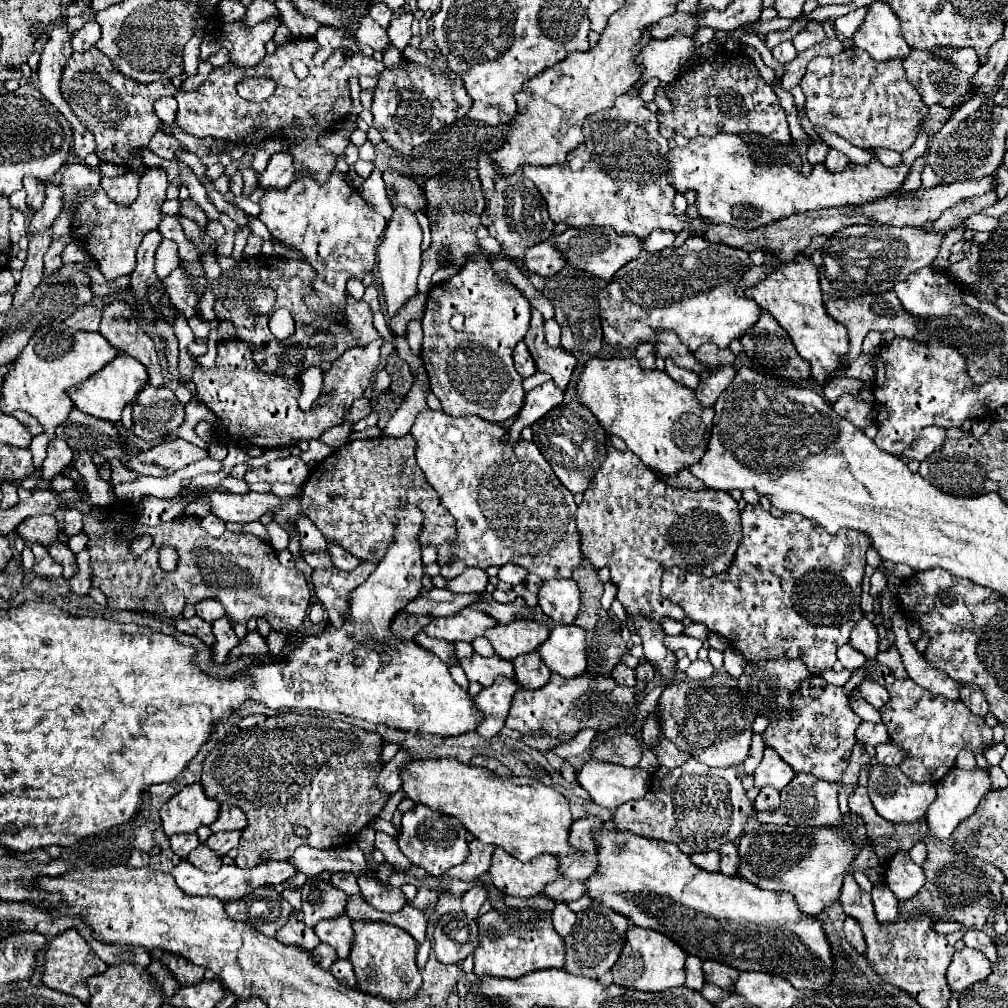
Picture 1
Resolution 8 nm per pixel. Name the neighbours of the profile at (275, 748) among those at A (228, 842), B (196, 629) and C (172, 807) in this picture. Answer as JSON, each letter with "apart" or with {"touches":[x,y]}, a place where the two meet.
{"A":{"touches":[238,839]},"B":"apart","C":{"touches":[207,796]}}

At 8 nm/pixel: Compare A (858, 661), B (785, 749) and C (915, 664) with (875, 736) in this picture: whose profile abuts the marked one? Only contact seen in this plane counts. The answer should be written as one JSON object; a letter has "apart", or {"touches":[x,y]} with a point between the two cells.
{"A":"apart","B":{"touches":[856,731]},"C":"apart"}

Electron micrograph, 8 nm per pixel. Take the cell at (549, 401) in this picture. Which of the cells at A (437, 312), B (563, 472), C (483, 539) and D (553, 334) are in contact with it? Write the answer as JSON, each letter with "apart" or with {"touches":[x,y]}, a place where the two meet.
{"A":{"touches":[522,406]},"B":{"touches":[547,412]},"C":{"touches":[511,439]},"D":"apart"}

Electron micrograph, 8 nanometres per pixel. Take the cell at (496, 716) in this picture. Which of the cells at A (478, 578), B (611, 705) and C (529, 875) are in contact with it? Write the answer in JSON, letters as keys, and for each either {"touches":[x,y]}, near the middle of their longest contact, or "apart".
{"A":"apart","B":{"touches":[510,706]},"C":"apart"}

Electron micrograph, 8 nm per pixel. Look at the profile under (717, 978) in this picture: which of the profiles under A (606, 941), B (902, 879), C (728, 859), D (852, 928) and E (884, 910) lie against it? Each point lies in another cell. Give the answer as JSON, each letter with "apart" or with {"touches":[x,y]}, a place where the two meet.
{"A":"apart","B":"apart","C":"apart","D":"apart","E":"apart"}

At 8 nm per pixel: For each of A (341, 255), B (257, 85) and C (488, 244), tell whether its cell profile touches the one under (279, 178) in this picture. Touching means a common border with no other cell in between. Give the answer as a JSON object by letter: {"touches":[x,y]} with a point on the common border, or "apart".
{"A":{"touches":[281,189]},"B":"apart","C":"apart"}

